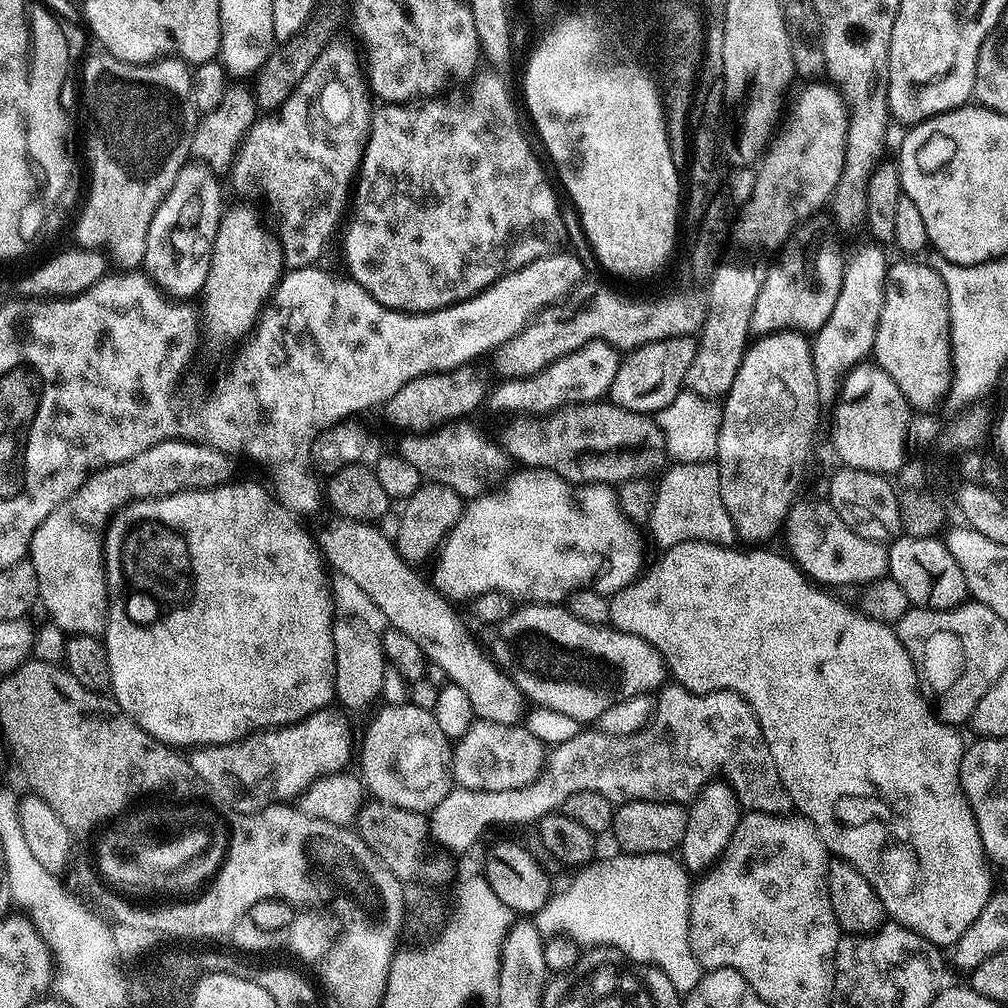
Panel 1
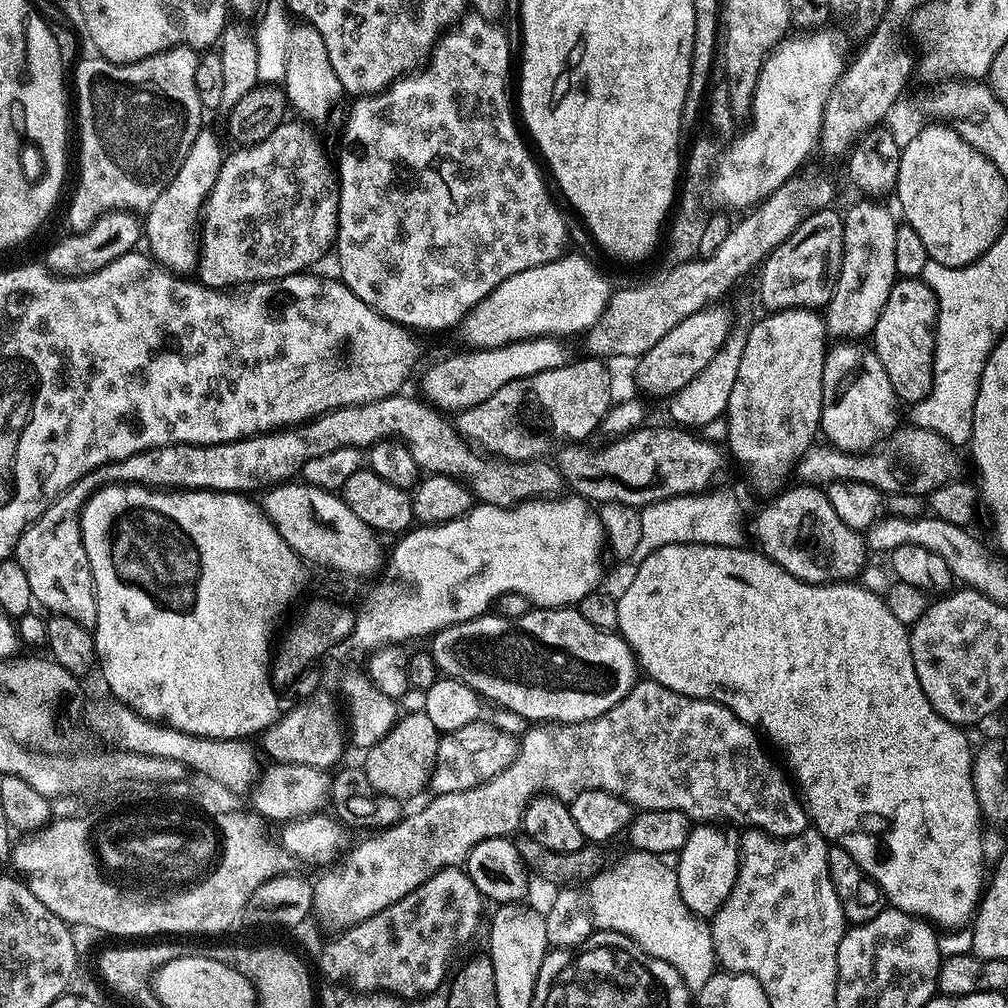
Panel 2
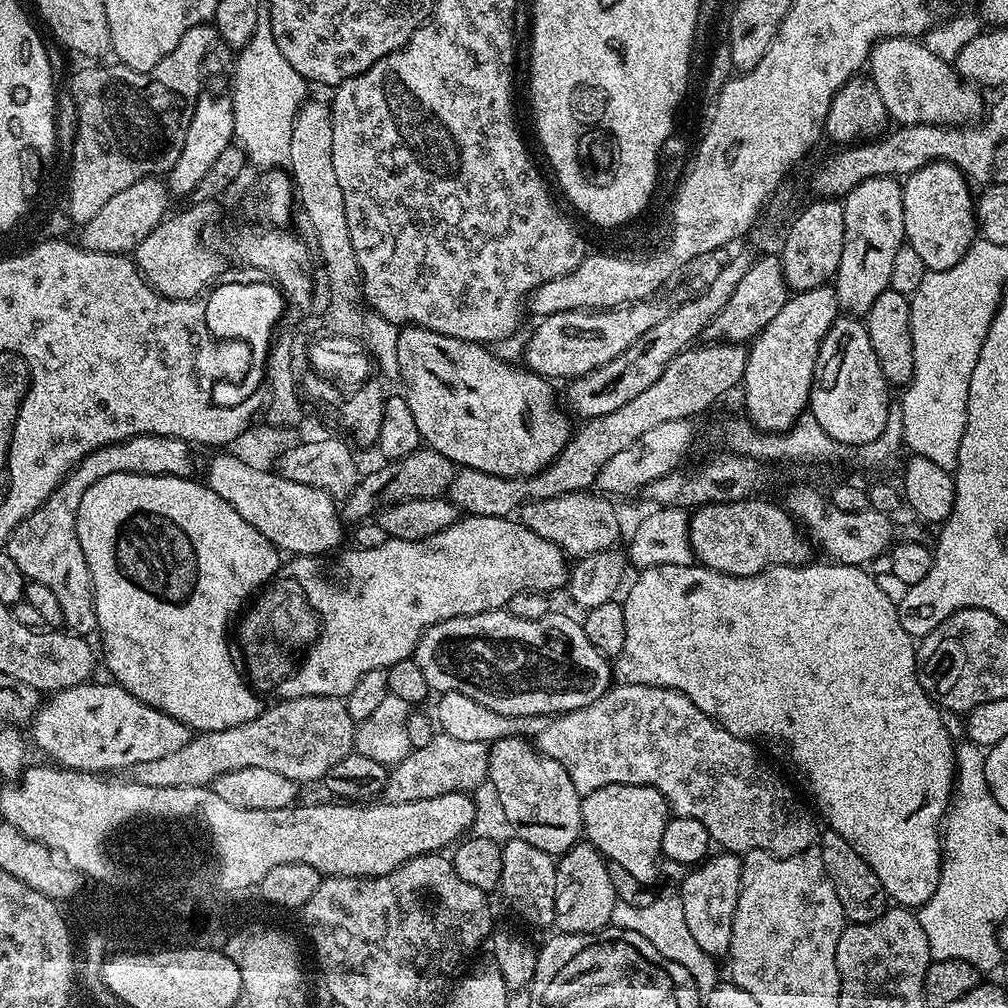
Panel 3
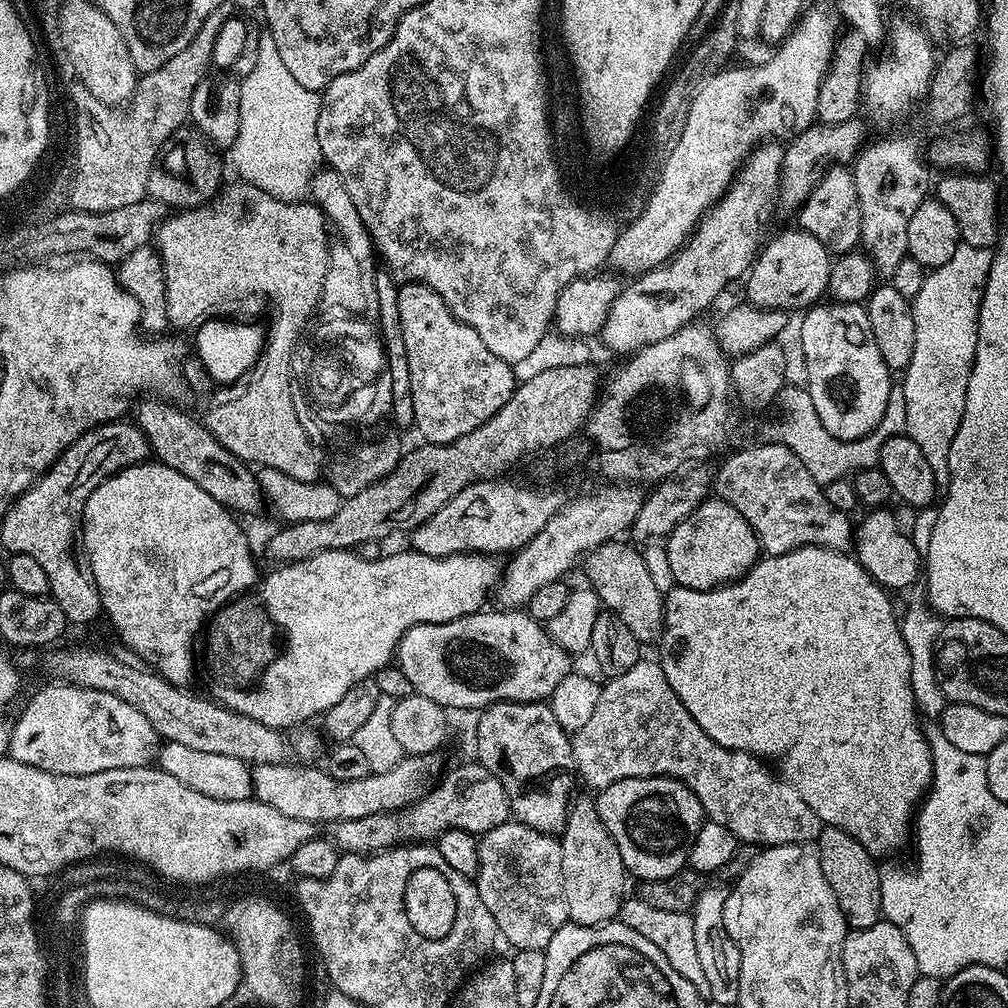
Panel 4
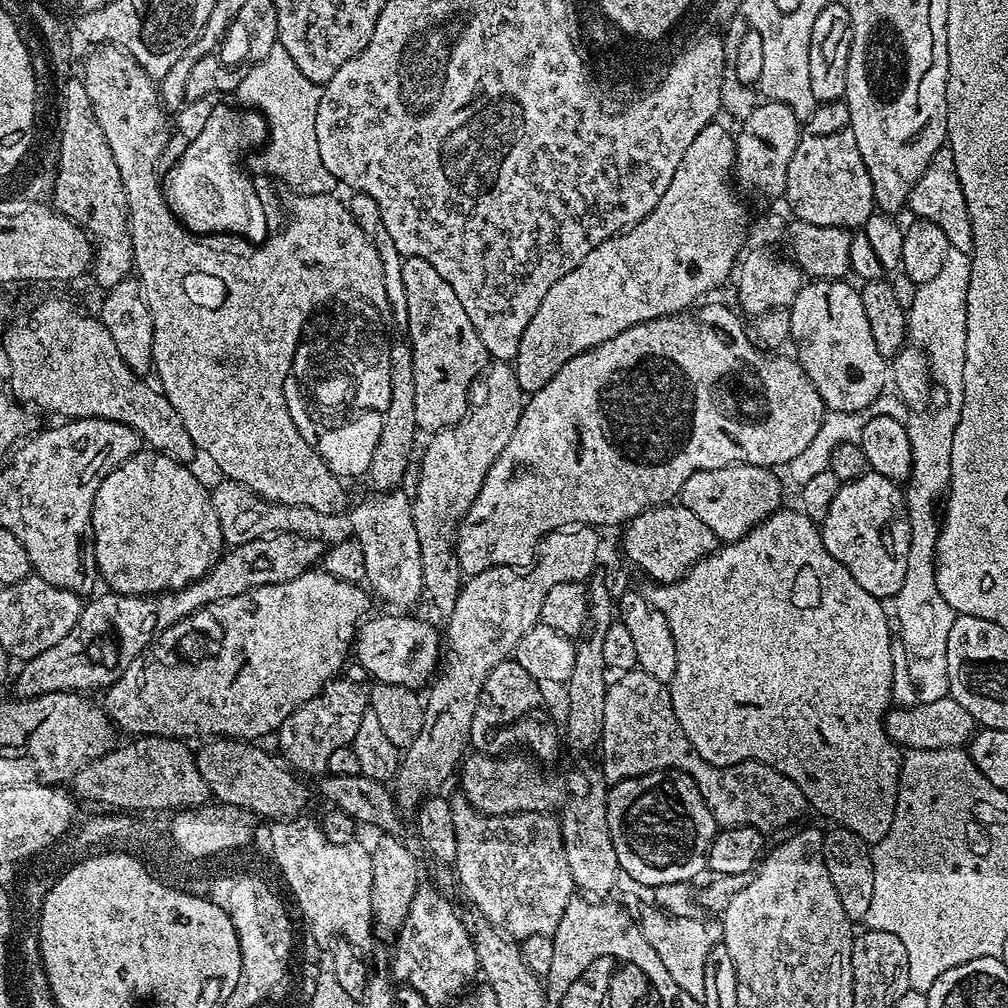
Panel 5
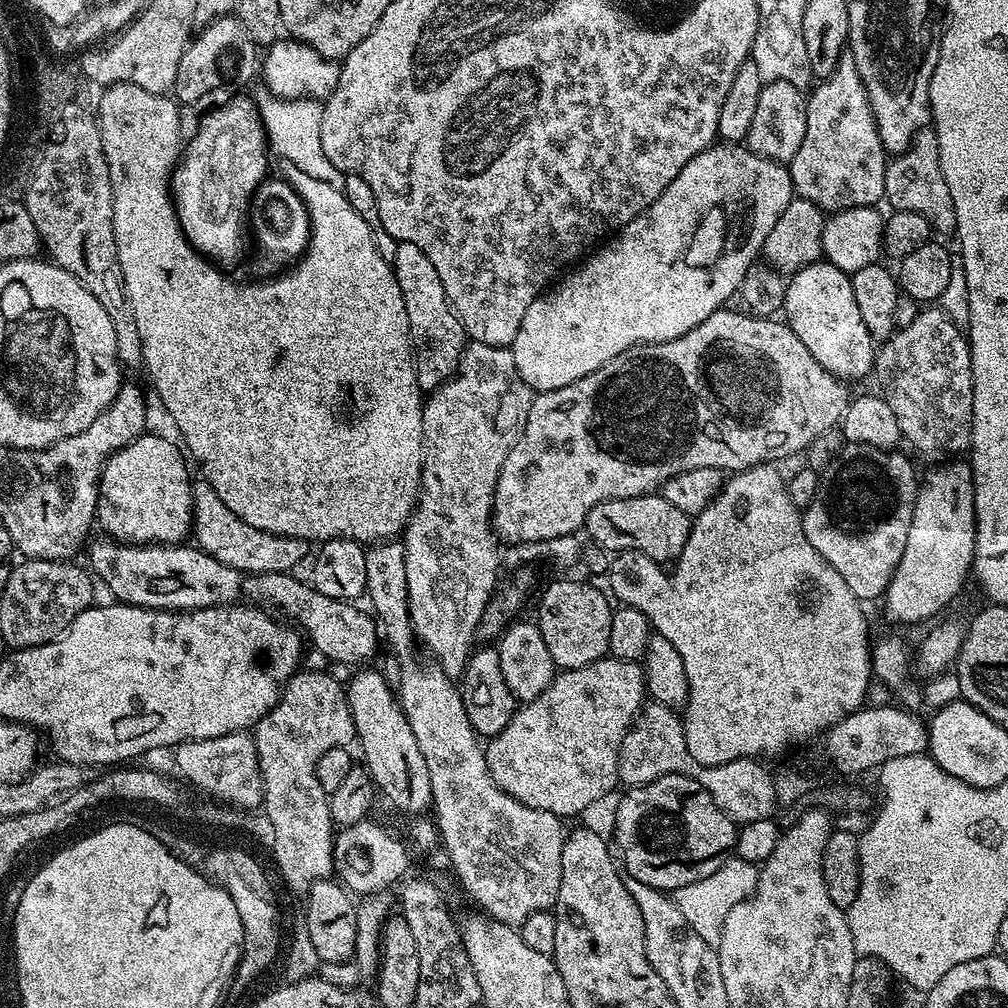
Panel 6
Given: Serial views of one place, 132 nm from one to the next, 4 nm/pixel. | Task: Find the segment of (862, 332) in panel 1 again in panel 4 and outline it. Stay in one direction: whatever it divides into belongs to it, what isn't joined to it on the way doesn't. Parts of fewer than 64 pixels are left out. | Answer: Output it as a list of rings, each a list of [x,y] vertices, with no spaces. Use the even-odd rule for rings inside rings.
[[[884,136],[881,140],[874,140],[865,143],[860,149],[860,155],[856,157],[850,171],[854,178],[854,186],[858,190],[858,210],[862,218],[860,244],[871,258],[877,273],[881,277],[890,278],[894,274],[894,269],[898,267],[898,262],[902,262],[908,255],[910,218],[914,218],[914,210],[918,210],[920,203],[929,195],[929,165],[922,155],[922,144],[920,148],[919,142],[912,136]]]

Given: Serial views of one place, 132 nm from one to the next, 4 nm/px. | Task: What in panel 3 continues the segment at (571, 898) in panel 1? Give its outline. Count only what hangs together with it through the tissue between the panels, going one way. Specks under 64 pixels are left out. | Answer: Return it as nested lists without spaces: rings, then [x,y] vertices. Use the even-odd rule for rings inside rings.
[[[657,895],[646,906],[630,906],[618,902],[612,910],[612,924],[642,934],[642,938],[649,940],[658,950],[658,954],[662,954],[662,958],[670,958],[678,962],[678,966],[686,969],[702,994],[713,992],[716,988],[718,977],[716,977],[716,968],[712,965],[715,964],[713,957],[708,956],[706,950],[702,950],[702,946],[698,946],[698,942],[694,942],[693,936],[690,935],[690,929],[686,926],[686,914],[682,914],[679,895]]]

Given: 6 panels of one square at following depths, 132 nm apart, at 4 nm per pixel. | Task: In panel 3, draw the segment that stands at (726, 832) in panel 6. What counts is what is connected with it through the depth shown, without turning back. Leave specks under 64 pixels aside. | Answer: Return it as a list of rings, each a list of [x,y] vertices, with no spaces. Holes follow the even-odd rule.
[[[607,784],[580,802],[583,835],[604,855],[605,860],[622,866],[641,886],[651,885],[656,876],[656,859],[661,859],[662,830],[666,830],[670,809],[666,798],[650,786]]]

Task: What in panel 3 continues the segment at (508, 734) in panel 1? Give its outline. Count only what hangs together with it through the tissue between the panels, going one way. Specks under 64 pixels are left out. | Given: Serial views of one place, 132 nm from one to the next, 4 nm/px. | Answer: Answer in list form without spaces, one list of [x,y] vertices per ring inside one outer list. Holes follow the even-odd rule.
[[[435,734],[430,742],[421,748],[412,748],[406,758],[402,758],[388,774],[388,781],[384,787],[382,796],[387,803],[405,804],[406,802],[418,802],[426,798],[438,798],[442,794],[451,792],[471,793],[472,788],[482,785],[488,778],[488,749],[489,745],[483,739],[476,741],[462,741],[443,734]]]

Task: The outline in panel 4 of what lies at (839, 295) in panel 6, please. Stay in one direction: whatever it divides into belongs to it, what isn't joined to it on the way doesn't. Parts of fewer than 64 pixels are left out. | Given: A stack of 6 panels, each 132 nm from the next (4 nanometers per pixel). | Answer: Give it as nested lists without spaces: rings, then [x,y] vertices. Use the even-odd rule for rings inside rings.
[[[824,303],[807,309],[803,313],[804,321],[800,324],[800,352],[804,355],[804,372],[808,375],[806,387],[818,418],[829,434],[840,440],[858,440],[870,435],[888,412],[887,398],[894,385],[894,376],[889,372],[886,362],[882,362],[882,354],[878,354],[867,307],[863,303]]]

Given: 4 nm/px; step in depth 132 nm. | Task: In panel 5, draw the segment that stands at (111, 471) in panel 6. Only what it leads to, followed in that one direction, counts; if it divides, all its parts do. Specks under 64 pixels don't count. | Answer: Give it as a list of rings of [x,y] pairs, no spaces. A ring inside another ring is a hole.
[[[141,450],[106,474],[102,486],[98,486],[92,507],[92,541],[99,579],[103,583],[105,580],[111,591],[147,596],[185,588],[220,561],[226,545],[218,514],[214,514],[209,489],[204,489],[203,482],[188,468],[187,463],[161,456],[155,450]]]

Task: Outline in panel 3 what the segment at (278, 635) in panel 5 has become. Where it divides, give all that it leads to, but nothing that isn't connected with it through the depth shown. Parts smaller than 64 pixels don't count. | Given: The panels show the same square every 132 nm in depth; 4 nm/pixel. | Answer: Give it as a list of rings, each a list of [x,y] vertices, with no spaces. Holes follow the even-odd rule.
[[[465,515],[463,518],[456,519],[446,530],[442,530],[433,536],[428,536],[424,540],[393,540],[388,538],[383,542],[385,544],[376,544],[373,548],[352,548],[349,552],[340,550],[335,554],[297,556],[289,559],[287,575],[291,579],[297,580],[302,586],[305,598],[310,602],[312,609],[316,611],[316,615],[319,616],[320,634],[316,637],[316,641],[307,649],[306,655],[296,671],[280,683],[278,689],[280,700],[293,700],[294,698],[304,698],[306,696],[347,697],[348,693],[354,690],[358,678],[362,678],[362,674],[367,674],[369,670],[378,670],[379,668],[392,670],[395,664],[402,663],[407,656],[409,659],[415,653],[422,634],[430,626],[434,626],[438,622],[446,622],[450,618],[473,616],[474,614],[503,609],[510,602],[510,598],[522,590],[534,590],[535,592],[552,594],[555,588],[563,589],[567,585],[570,575],[569,561],[566,559],[565,552],[558,545],[546,538],[542,538],[537,532],[532,532],[519,519],[507,516]]]

